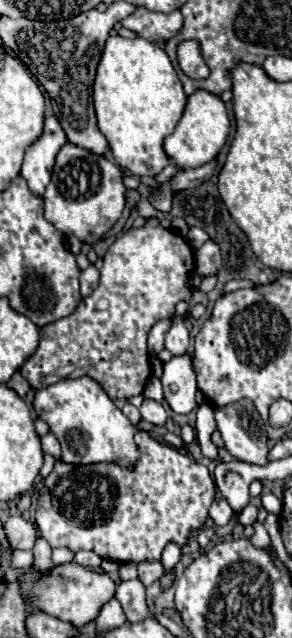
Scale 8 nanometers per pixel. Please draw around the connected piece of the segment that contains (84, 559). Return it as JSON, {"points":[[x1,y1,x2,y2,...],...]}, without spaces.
{"points":[[78,551,76,557,74,557,74,563,84,565,84,567,94,567,94,569,98,569,100,563,102,563,102,559,100,559,96,553,92,553,92,551]]}

